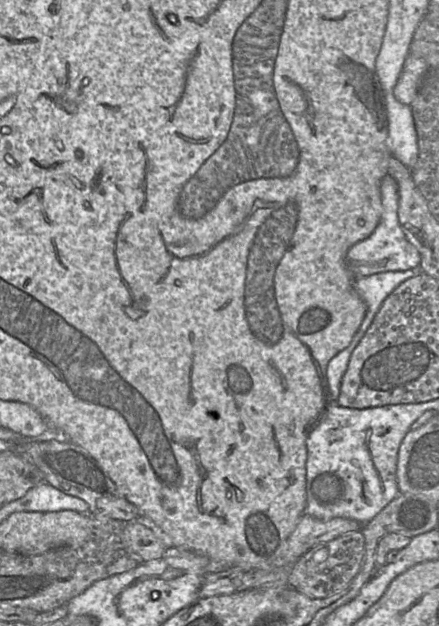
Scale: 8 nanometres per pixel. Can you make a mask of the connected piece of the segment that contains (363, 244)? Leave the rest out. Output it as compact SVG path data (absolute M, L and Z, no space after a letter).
M386 175L381 180L380 192L383 210L379 224L369 237L354 244L346 255L347 266L354 278L385 271L419 268L420 254L408 241L398 219L398 186L391 176Z

